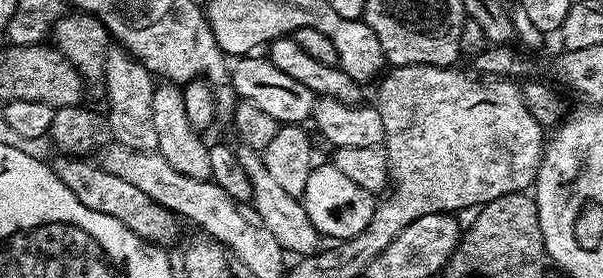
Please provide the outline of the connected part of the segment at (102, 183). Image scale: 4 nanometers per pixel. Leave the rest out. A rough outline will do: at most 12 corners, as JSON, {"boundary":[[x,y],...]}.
{"boundary":[[90,159],[51,168],[81,206],[152,246],[178,238],[175,213]]}

